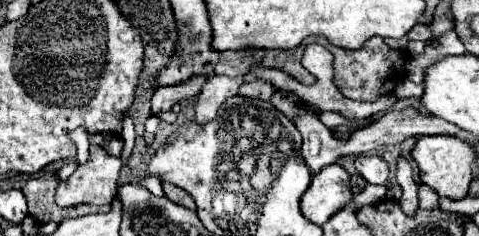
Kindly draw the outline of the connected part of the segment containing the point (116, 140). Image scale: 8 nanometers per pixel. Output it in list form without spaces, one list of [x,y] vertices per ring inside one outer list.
[[[90,133],[92,145],[102,145],[110,155],[120,155],[124,139],[118,133]]]

